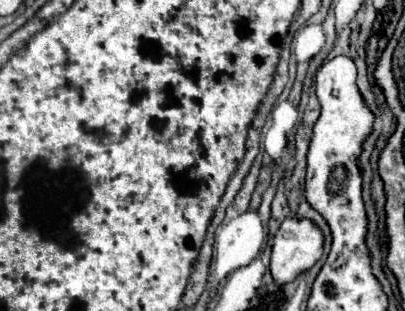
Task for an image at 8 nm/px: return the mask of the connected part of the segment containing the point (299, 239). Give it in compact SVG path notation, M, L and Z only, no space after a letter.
M287 216L273 238L273 252L271 252L273 280L277 284L287 284L299 274L307 272L323 256L323 242L325 242L323 232L315 222L299 216Z

